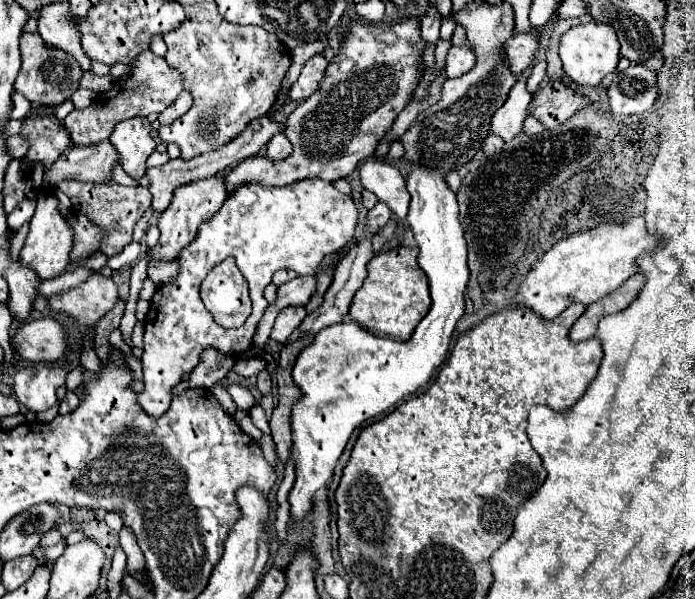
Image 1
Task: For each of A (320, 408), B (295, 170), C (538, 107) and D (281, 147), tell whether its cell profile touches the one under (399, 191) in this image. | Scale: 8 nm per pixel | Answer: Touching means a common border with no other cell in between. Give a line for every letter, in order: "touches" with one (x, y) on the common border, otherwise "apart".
A: touches (409, 199)
B: touches (364, 160)
C: apart
D: apart

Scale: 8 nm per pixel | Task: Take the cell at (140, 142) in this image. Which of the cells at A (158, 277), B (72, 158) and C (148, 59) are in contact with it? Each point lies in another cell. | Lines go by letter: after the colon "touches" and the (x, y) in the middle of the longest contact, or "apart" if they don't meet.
A: apart
B: touches (115, 149)
C: touches (125, 120)

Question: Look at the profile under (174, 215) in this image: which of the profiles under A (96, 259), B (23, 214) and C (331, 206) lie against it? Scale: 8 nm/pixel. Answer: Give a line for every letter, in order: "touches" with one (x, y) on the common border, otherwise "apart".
A: apart
B: apart
C: touches (198, 227)

